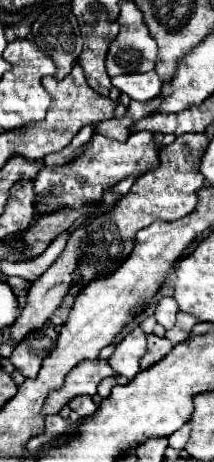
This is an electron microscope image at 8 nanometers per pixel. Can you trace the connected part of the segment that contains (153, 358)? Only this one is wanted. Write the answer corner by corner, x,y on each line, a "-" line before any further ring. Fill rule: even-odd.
149,334
149,342
147,342
147,352
141,358
141,368
147,370
149,366
157,364
161,358
165,358
171,352
173,344
167,338
159,338
155,334

